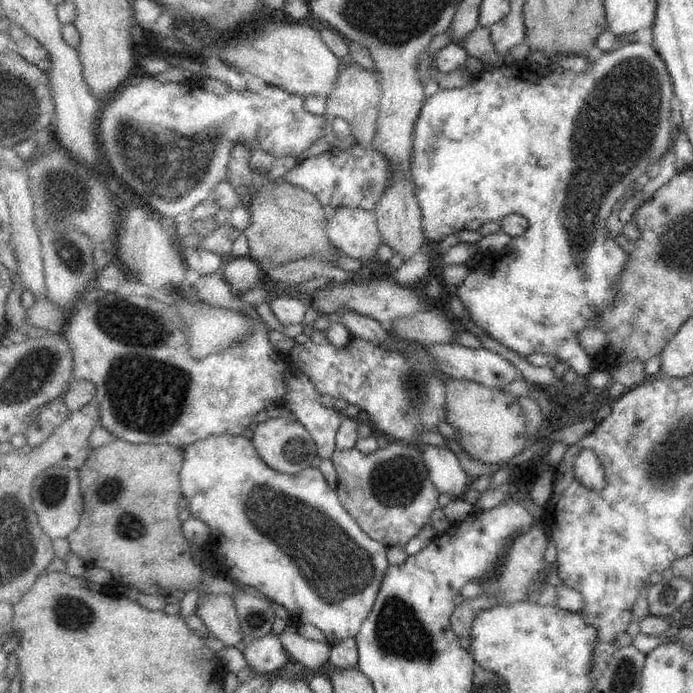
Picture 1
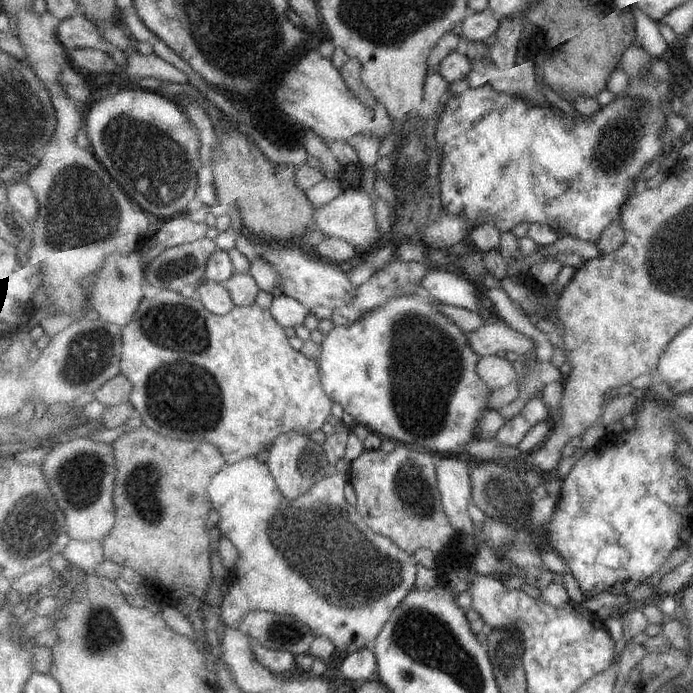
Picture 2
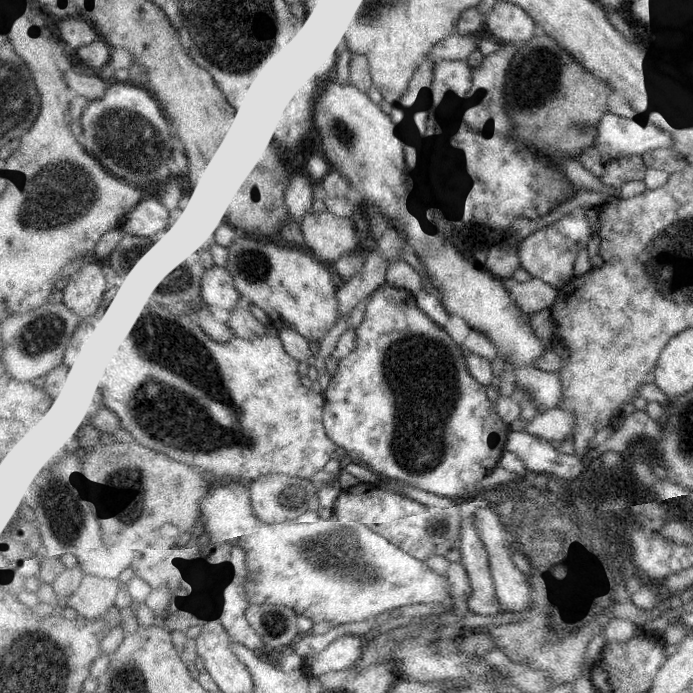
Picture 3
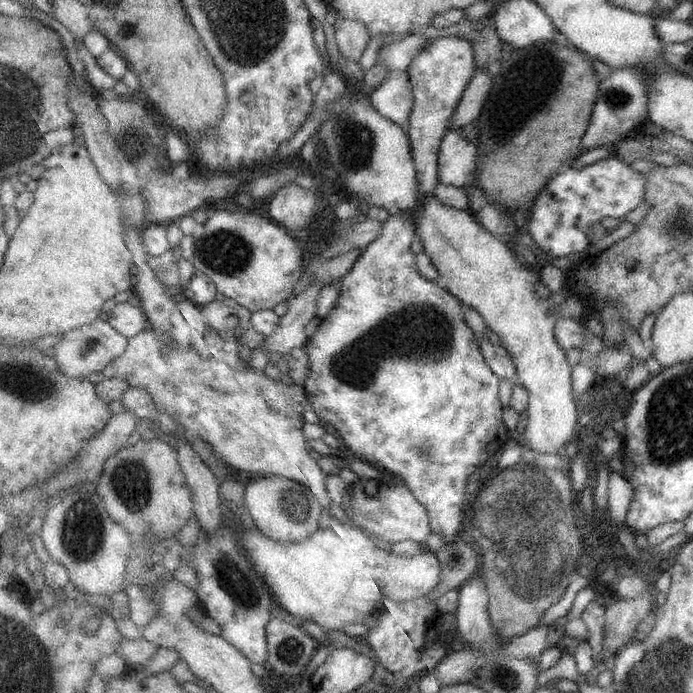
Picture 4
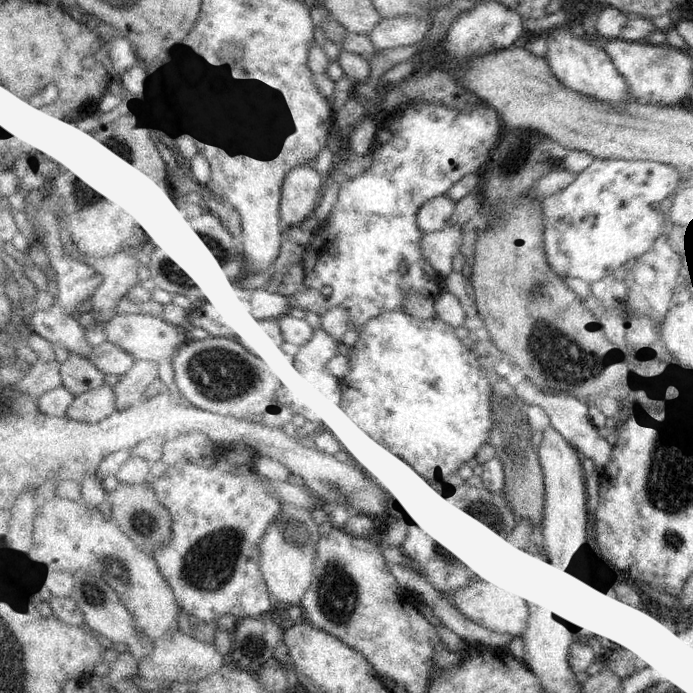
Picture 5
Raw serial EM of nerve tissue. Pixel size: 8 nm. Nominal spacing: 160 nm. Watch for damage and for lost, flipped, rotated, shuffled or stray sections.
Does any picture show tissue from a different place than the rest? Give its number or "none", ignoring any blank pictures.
none

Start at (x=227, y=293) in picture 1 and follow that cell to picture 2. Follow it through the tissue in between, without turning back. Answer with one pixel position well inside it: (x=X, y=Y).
(x=216, y=297)

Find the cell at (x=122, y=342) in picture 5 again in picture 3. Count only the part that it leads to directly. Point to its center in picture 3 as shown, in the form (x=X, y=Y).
(x=84, y=293)

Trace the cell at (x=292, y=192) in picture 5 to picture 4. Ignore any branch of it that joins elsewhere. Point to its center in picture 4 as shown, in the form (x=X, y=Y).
(x=293, y=208)

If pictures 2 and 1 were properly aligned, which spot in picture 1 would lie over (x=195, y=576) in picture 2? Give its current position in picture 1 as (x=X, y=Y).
(x=182, y=567)

